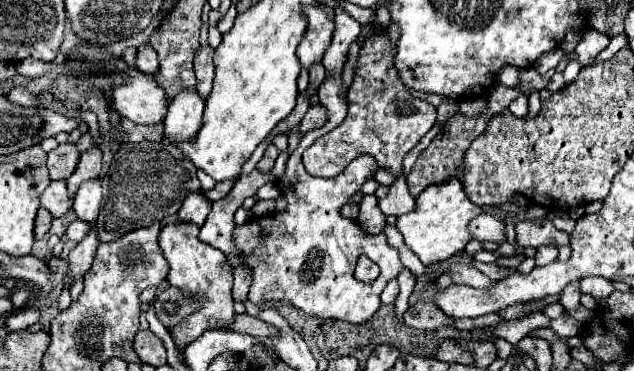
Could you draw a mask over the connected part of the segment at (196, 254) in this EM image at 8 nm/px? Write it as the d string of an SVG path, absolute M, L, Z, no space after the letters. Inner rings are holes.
M170 223L160 231L160 249L170 265L168 283L188 293L190 297L204 297L204 305L190 313L178 327L172 327L170 333L178 345L186 345L200 337L204 331L214 329L216 325L228 325L234 319L232 307L232 269L226 255L198 239L198 227L190 223Z

